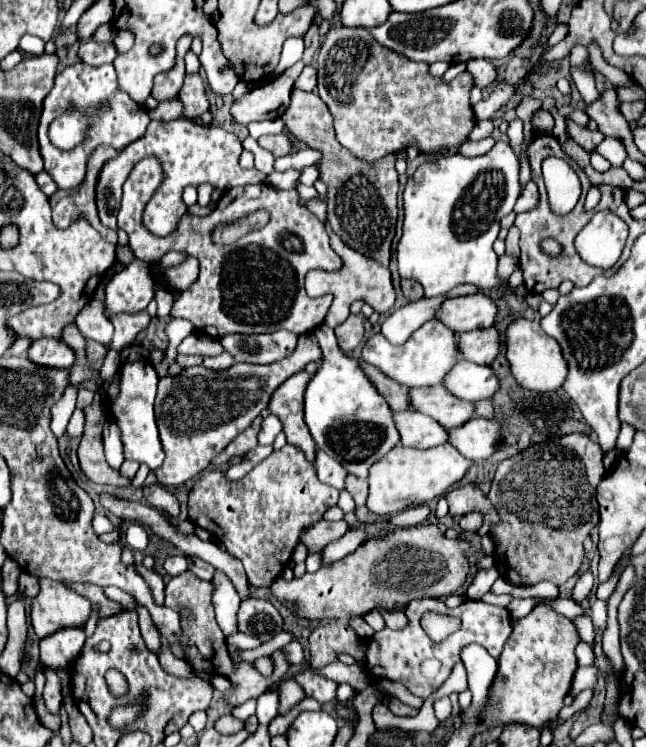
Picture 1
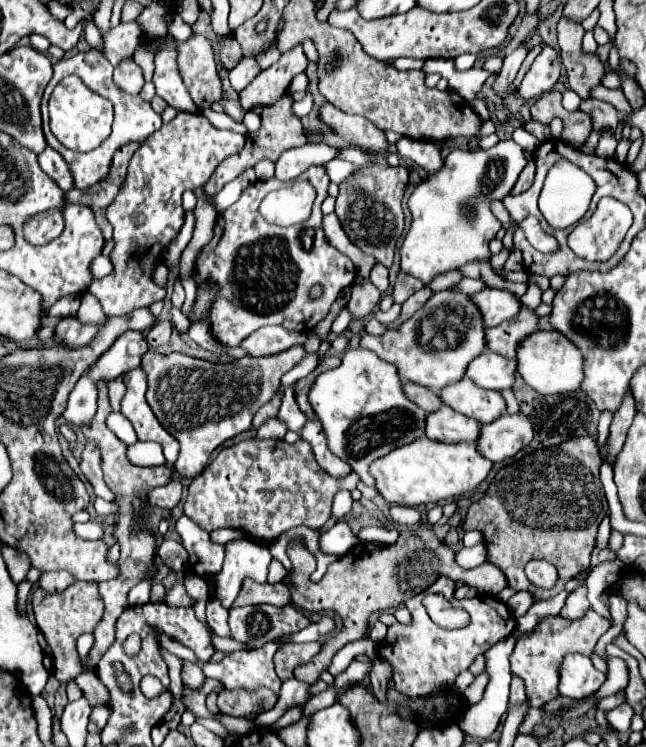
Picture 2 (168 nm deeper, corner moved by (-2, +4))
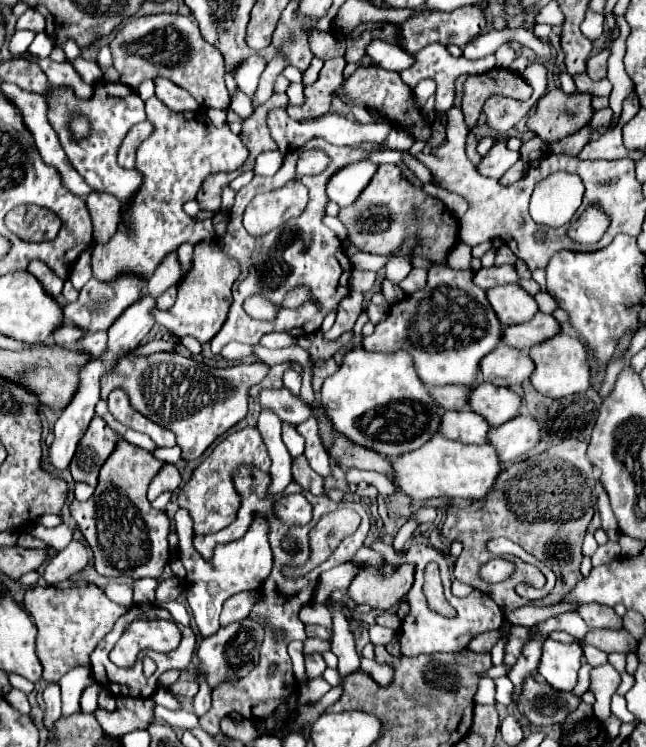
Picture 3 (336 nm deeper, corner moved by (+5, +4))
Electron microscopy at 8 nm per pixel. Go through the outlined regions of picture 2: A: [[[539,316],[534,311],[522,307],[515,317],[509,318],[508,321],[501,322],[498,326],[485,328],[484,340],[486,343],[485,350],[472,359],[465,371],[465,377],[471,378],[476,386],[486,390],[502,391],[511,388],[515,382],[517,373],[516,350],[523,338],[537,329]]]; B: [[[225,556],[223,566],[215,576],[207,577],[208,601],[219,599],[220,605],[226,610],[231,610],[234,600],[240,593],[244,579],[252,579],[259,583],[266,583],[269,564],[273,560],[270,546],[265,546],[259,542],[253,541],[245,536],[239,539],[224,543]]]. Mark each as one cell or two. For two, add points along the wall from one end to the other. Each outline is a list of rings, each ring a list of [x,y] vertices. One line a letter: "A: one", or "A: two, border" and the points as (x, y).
A: two, border (485, 349), (490, 349), (503, 357), (515, 359)
B: one

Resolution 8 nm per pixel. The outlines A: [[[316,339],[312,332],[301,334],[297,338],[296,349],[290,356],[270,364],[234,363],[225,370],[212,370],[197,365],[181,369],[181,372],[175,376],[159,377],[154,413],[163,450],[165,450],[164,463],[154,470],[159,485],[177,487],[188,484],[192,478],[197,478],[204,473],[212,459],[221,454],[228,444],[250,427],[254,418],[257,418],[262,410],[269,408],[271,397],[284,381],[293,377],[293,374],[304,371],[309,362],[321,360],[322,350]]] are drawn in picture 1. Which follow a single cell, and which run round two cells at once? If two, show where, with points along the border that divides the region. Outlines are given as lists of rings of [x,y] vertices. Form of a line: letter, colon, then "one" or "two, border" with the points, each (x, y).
A: one

